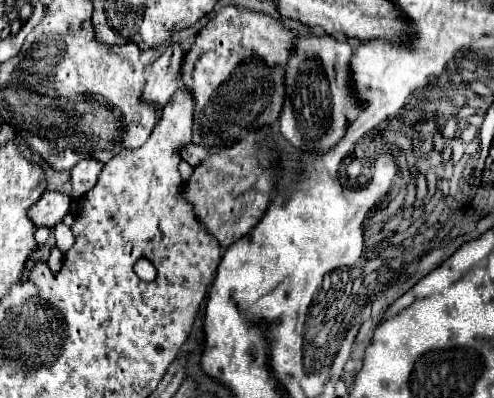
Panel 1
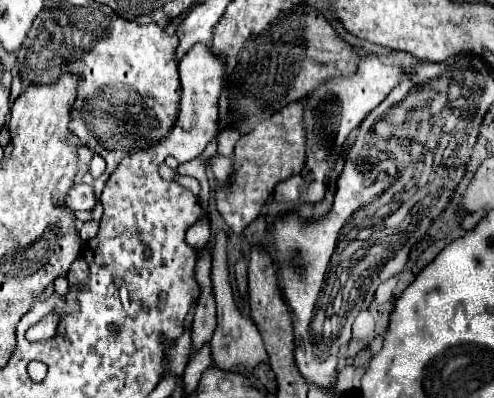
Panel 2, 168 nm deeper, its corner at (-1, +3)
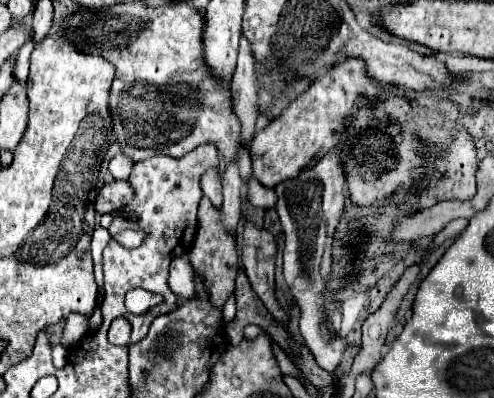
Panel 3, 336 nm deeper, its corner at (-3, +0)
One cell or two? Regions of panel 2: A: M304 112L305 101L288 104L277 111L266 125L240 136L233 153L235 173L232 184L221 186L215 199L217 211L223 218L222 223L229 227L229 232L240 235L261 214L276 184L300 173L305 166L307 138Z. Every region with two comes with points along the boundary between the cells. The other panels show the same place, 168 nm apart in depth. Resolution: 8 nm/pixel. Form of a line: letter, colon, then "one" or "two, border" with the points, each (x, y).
A: one

